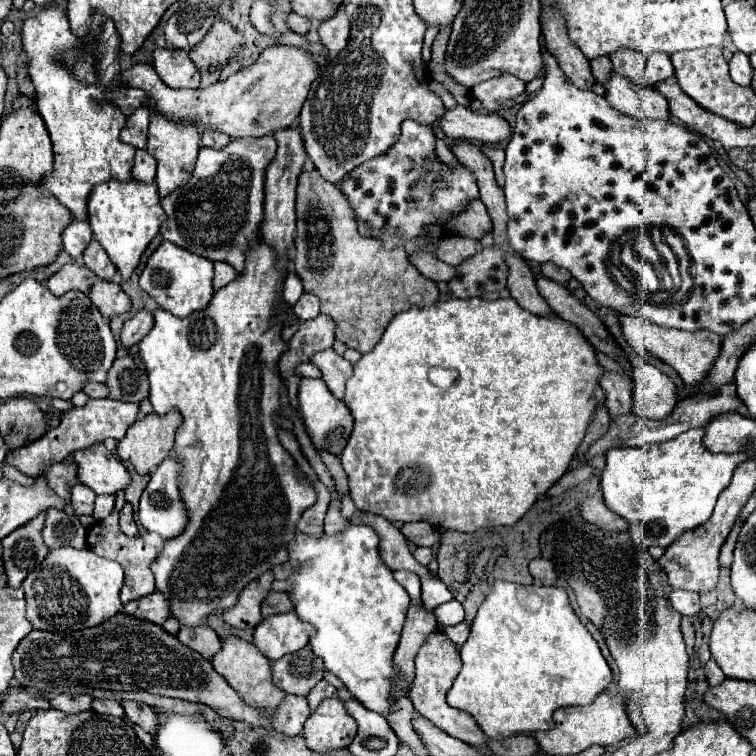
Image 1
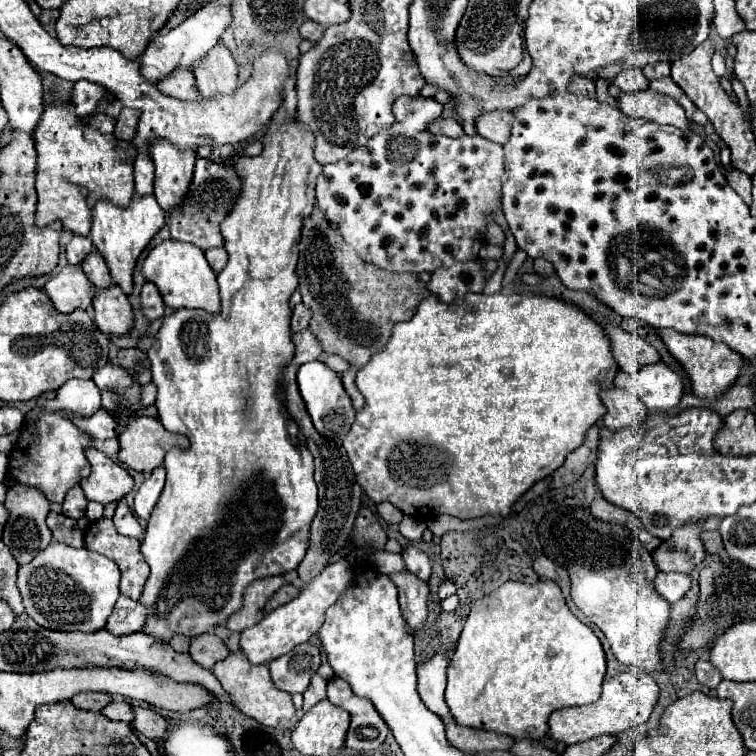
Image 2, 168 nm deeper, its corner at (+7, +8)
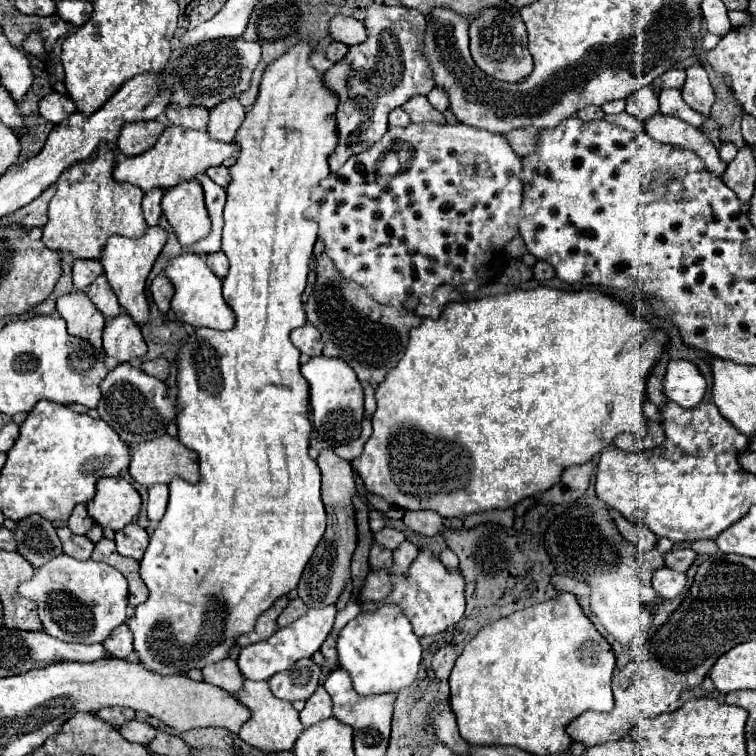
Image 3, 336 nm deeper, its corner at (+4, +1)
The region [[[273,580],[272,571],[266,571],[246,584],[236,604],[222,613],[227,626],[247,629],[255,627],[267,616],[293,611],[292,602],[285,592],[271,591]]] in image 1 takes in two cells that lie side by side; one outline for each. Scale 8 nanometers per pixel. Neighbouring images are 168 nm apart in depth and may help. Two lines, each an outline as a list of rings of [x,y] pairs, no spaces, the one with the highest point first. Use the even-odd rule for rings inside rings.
[[[266,571],[246,584],[243,591],[238,595],[236,604],[228,607],[228,610],[222,613],[222,618],[227,626],[247,629],[259,624],[263,619],[261,605],[267,592],[271,591],[270,586],[273,580],[275,578],[272,571]]]
[[[267,592],[261,605],[261,615],[263,618],[290,611],[293,611],[293,605],[285,592]]]

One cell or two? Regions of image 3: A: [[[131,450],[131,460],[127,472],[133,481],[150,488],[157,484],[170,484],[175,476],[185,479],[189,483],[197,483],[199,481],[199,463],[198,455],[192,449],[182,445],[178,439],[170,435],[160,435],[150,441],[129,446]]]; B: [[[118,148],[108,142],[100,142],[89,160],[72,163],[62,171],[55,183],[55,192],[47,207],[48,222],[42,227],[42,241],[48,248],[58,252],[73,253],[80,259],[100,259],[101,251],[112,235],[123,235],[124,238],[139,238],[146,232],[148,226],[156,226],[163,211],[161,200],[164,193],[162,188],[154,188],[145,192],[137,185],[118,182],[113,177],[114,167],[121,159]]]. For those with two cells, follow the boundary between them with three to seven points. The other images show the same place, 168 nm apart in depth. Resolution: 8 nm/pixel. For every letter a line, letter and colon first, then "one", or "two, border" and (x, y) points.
A: one
B: two, border (144, 191), (140, 207), (143, 218), (148, 225)

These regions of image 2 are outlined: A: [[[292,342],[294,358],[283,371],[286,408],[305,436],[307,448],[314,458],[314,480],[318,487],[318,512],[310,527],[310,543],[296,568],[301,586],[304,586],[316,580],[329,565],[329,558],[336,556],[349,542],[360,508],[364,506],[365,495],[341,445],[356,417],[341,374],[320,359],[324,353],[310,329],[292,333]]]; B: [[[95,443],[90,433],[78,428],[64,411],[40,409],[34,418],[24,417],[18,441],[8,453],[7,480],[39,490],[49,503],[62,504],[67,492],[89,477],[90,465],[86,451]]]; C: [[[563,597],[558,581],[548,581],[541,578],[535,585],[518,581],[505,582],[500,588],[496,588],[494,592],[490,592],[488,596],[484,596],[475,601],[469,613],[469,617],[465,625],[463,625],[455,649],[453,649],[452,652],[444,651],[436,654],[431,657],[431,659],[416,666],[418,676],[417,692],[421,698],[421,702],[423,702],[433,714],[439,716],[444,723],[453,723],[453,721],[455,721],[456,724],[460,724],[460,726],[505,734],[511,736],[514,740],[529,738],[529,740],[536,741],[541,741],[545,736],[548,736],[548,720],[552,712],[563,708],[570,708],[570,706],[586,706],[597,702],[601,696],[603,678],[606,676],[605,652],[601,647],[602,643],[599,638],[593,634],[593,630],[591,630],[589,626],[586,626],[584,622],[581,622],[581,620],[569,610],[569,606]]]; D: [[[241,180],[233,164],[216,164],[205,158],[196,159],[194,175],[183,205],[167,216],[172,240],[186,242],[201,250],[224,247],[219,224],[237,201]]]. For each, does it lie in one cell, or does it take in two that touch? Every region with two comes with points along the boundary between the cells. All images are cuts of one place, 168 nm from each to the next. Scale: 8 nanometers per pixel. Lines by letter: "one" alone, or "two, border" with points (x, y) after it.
A: two, border (319, 359), (306, 361), (297, 369), (297, 387), (313, 426), (324, 437), (340, 442)
B: one
C: two, border (451, 652), (446, 667), (447, 679), (443, 696), (454, 720)
D: one

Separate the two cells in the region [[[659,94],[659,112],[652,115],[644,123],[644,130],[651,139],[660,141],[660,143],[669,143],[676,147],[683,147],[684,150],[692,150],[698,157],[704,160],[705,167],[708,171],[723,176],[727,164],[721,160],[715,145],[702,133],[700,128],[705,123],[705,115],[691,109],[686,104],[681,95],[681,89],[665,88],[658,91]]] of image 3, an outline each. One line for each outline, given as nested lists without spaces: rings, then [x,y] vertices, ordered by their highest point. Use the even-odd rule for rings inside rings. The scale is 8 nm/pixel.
[[[665,88],[658,91],[659,94],[659,113],[676,116],[683,119],[696,128],[701,128],[705,123],[705,115],[691,109],[686,104],[681,95],[681,89]]]
[[[658,112],[647,119],[644,130],[655,141],[694,151],[704,160],[708,171],[717,176],[723,176],[727,164],[721,160],[719,151],[700,128],[693,127],[676,116]]]

